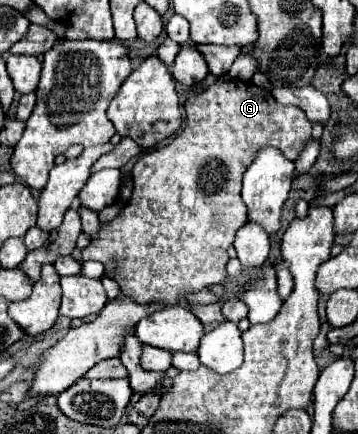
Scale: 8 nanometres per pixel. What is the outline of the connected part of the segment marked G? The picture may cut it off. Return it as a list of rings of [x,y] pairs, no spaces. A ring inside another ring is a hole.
[[[217,79],[217,83],[213,83],[209,89],[205,89],[203,93],[199,95],[193,95],[185,101],[185,113],[187,113],[187,121],[185,121],[185,129],[181,133],[177,133],[173,137],[173,141],[161,149],[153,149],[153,151],[147,151],[143,153],[133,171],[131,171],[131,177],[133,177],[133,195],[131,199],[127,201],[125,209],[121,211],[121,215],[117,215],[111,223],[103,225],[101,231],[99,231],[99,237],[95,241],[89,243],[89,247],[85,247],[81,251],[82,261],[101,261],[107,269],[111,269],[111,277],[113,279],[119,279],[119,285],[121,285],[121,293],[125,297],[129,297],[131,301],[139,303],[139,305],[151,305],[151,303],[165,303],[165,305],[175,305],[179,303],[181,299],[185,299],[187,295],[191,293],[197,293],[201,289],[205,289],[207,285],[213,285],[213,283],[221,283],[225,277],[227,277],[227,271],[225,271],[225,265],[229,261],[229,255],[227,255],[227,249],[233,245],[235,241],[235,233],[239,227],[243,227],[247,221],[249,221],[249,211],[247,211],[247,205],[243,203],[241,199],[241,177],[245,173],[245,169],[249,167],[249,163],[253,161],[255,157],[255,151],[263,145],[273,145],[277,149],[283,151],[283,155],[291,161],[297,159],[299,151],[303,149],[303,143],[309,139],[311,135],[311,121],[307,119],[307,115],[303,115],[303,111],[299,107],[291,107],[291,105],[279,105],[269,91],[253,85],[251,81],[239,81],[239,79],[233,79],[233,81],[221,81]]]

